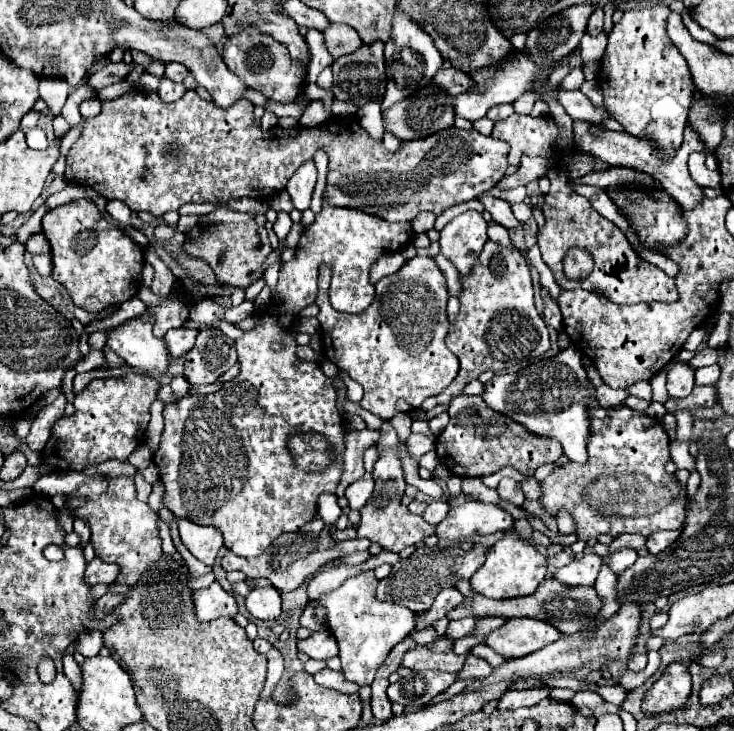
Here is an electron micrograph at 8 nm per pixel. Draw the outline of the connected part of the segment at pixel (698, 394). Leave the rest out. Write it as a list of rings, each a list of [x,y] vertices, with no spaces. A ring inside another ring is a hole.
[[[695,386],[693,392],[687,396],[687,398],[681,398],[681,400],[675,400],[675,398],[669,398],[665,402],[665,408],[667,410],[679,410],[679,408],[691,408],[691,406],[713,406],[717,402],[717,386]]]

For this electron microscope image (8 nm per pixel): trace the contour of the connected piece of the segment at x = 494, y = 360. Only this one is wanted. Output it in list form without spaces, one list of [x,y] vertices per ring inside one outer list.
[[[487,240],[471,274],[459,276],[461,310],[449,326],[447,348],[457,354],[461,368],[457,378],[437,396],[439,404],[451,402],[481,372],[517,372],[549,350],[549,332],[533,304],[529,264],[517,248],[503,248]]]

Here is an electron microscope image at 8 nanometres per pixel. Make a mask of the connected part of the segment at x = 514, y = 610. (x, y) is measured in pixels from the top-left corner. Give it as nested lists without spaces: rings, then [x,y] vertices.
[[[547,578],[539,584],[539,588],[529,594],[529,596],[519,596],[519,598],[507,598],[507,600],[491,600],[485,598],[477,592],[473,592],[473,596],[465,598],[463,604],[455,606],[455,610],[447,612],[449,620],[459,620],[465,616],[473,616],[473,618],[487,618],[487,616],[501,616],[501,618],[535,618],[535,620],[543,620],[549,622],[551,626],[555,626],[561,634],[571,634],[581,630],[589,620],[593,620],[601,610],[601,600],[597,602],[597,592],[595,588],[589,586],[579,586],[579,588],[569,588],[569,586],[561,586],[561,582],[557,582],[555,578]]]

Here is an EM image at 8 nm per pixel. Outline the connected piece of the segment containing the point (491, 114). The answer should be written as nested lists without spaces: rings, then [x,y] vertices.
[[[499,104],[499,106],[493,106],[489,112],[487,112],[487,118],[491,118],[493,122],[499,122],[499,120],[505,120],[513,114],[513,104]]]

